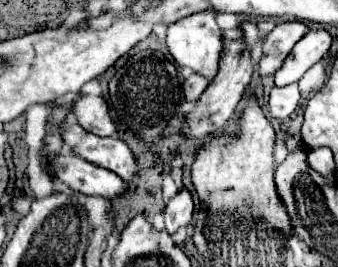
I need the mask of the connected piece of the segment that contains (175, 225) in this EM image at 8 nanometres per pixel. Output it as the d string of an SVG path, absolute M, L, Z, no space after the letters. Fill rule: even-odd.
M182 188L174 198L168 200L168 204L164 208L164 224L166 224L168 234L174 234L180 226L190 224L192 210L194 210L192 196L190 196L188 188Z

